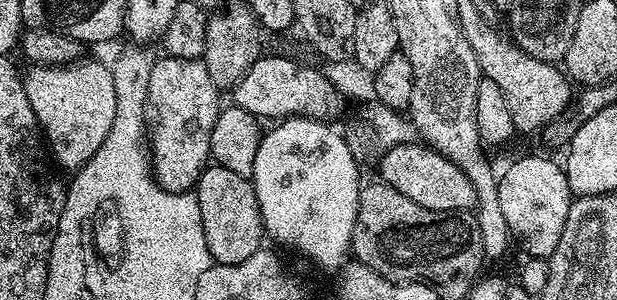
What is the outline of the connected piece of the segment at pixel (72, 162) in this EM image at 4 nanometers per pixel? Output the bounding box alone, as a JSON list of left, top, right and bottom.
[24,59,116,171]

